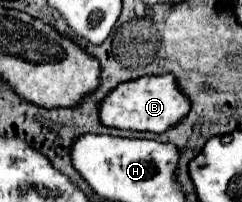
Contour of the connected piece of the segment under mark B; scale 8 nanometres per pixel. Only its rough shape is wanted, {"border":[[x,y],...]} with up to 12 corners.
{"border":[[176,77],[120,83],[106,127],[164,133],[190,111]]}

